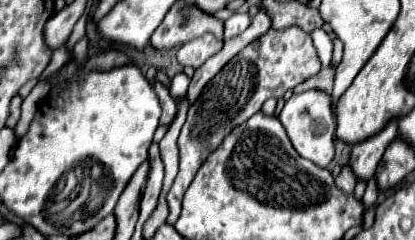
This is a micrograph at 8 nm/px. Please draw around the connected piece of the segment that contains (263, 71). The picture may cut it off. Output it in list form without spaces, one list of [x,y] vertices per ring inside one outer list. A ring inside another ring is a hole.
[[[285,30],[263,34],[257,42],[251,42],[231,58],[223,70],[203,88],[197,102],[189,108],[187,122],[181,128],[177,146],[179,146],[179,174],[167,194],[169,202],[169,224],[175,224],[181,214],[181,200],[201,162],[221,144],[221,140],[239,124],[249,120],[255,112],[261,110],[267,98],[281,98],[289,88],[295,88],[299,82],[315,76],[321,70],[321,60],[311,42],[311,36],[303,30]]]

